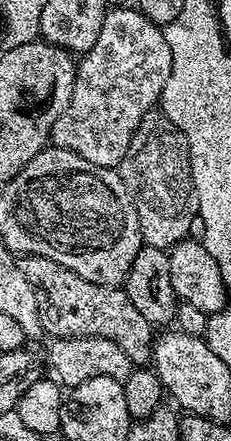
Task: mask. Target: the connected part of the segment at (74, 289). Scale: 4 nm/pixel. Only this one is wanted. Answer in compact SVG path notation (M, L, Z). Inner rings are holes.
M36 256L36 265L28 265L32 273L36 273L36 293L40 285L60 285L60 293L56 293L56 301L60 301L60 313L52 313L52 301L39 302L44 309L39 309L39 317L42 319L43 329L49 338L54 337L101 337L102 339L114 339L126 355L130 355L133 366L144 367L152 360L153 338L148 338L148 332L153 332L154 326L143 318L138 312L138 307L130 302L128 293L121 286L90 283L82 279L76 272L68 270L68 277L40 277L40 269L56 269L56 273L64 273L66 267L60 264L56 267L55 261L46 259L45 256ZM68 285L68 289L64 289ZM100 317L104 317L104 325L100 325Z

